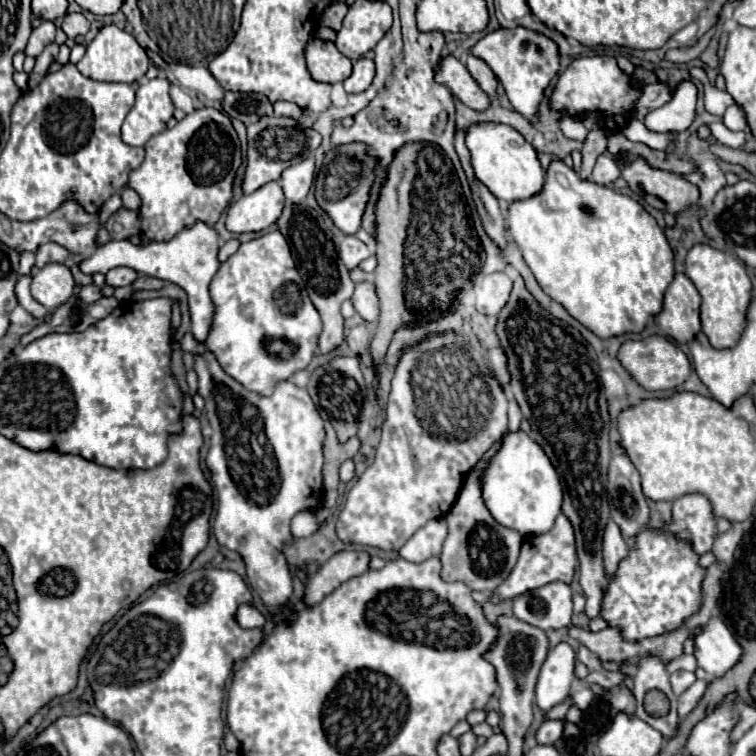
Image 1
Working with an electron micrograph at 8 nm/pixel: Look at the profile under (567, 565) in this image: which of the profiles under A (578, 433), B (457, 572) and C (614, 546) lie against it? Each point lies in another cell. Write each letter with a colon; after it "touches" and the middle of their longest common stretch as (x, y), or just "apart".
A: touches (575, 541)
B: touches (512, 568)
C: apart

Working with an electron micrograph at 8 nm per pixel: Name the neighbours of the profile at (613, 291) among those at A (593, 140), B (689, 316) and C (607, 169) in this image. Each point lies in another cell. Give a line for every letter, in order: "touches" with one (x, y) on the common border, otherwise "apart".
A: touches (583, 177)
B: touches (663, 295)
C: touches (603, 184)

